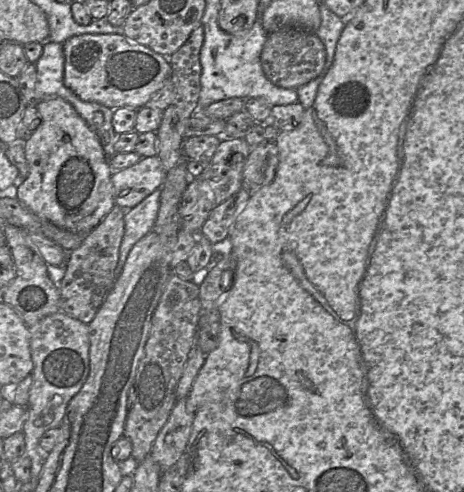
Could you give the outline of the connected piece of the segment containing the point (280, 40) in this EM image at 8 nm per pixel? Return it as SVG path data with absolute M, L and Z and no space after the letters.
M285 27L267 33L261 52L264 74L272 83L283 88L297 89L317 78L325 60L325 45L316 33L296 27Z

